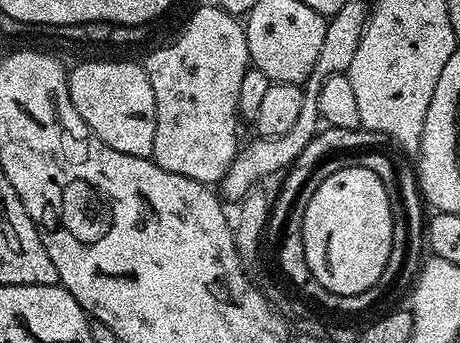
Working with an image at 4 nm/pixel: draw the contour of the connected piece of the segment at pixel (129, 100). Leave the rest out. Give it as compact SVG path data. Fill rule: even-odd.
M87 60L67 77L69 94L77 114L85 118L89 130L97 134L105 146L113 146L121 154L150 157L153 134L157 130L157 114L153 86L147 77L146 67L131 60Z

